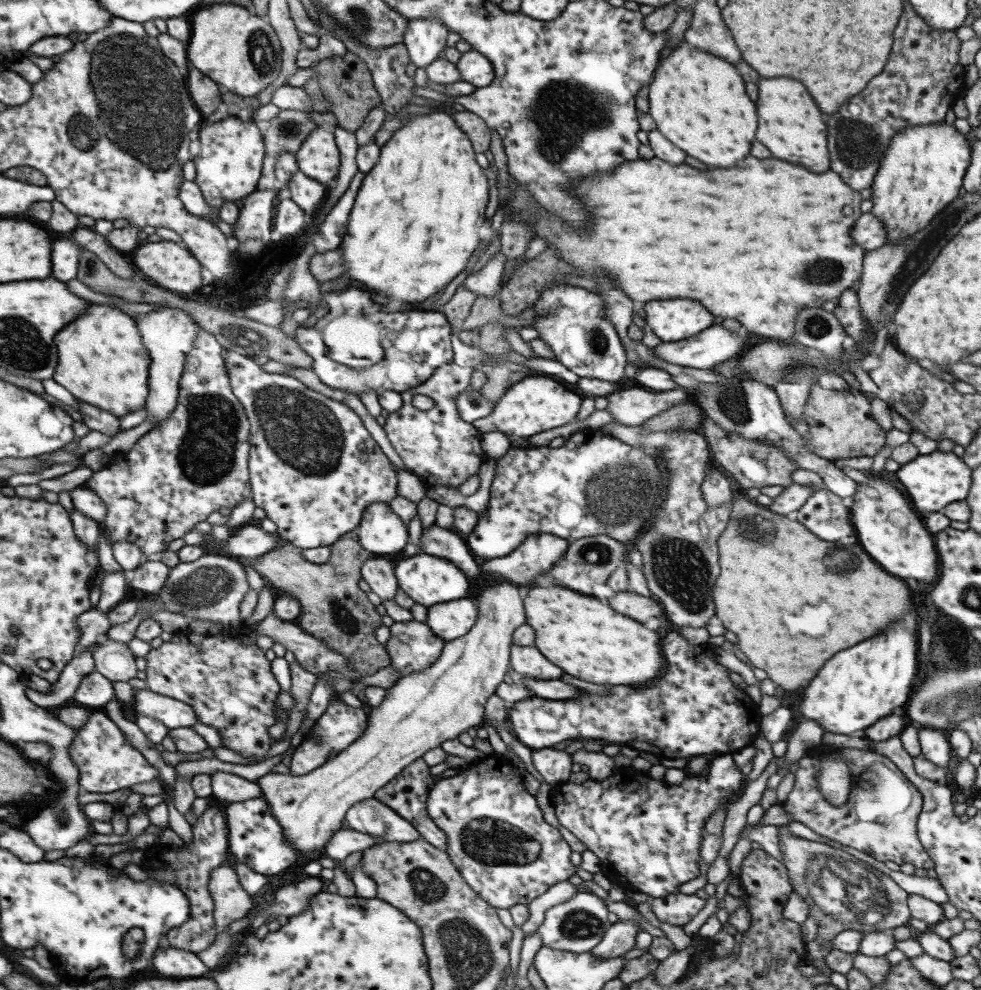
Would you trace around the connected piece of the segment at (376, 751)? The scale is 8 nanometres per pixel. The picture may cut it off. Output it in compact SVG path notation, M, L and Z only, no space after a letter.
M499 584L499 586L491 586L489 588L484 588L478 595L473 599L473 603L476 605L476 621L473 626L466 632L465 635L455 638L453 640L444 641L444 646L439 654L439 657L431 666L420 670L419 672L412 672L411 674L401 675L391 687L385 690L385 695L381 703L375 708L366 708L366 727L363 734L354 740L347 748L344 748L339 754L327 759L325 764L315 768L311 772L304 774L303 776L291 776L286 774L277 773L266 773L259 777L255 782L259 786L262 799L268 804L269 810L272 812L273 818L277 821L277 824L281 827L282 833L284 834L284 839L292 844L294 851L296 852L297 858L300 859L299 863L302 863L302 858L311 854L311 852L317 852L325 846L329 837L335 832L339 827L341 827L340 822L344 818L346 810L357 802L367 800L373 797L373 794L379 790L379 788L385 787L385 784L389 782L392 778L397 776L398 772L401 772L402 768L405 768L410 762L419 760L420 756L427 752L430 748L437 748L441 742L445 740L453 740L457 735L462 732L466 732L467 729L472 727L477 728L483 725L485 720L484 716L484 704L485 701L494 694L495 687L504 681L504 676L506 675L509 666L509 652L512 645L512 634L515 628L525 624L525 614L523 614L523 606L521 606L521 598L519 598L519 592L515 586L511 584Z

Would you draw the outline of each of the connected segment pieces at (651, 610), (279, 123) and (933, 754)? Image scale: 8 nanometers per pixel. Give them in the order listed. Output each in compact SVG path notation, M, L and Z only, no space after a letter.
M617 592L615 596L611 596L609 600L609 606L623 614L623 616L629 616L637 622L645 622L649 618L655 618L663 613L663 610L657 606L658 602L653 602L651 598L643 598L643 596L637 596L637 594L631 594L631 592Z
M279 109L275 118L264 123L262 141L265 155L255 190L279 188L281 184L274 175L276 156L281 151L294 154L306 134L317 127L311 119L308 119L309 115L310 111L307 110Z
M917 726L916 733L921 755L929 762L945 769L953 754L946 733L921 726Z

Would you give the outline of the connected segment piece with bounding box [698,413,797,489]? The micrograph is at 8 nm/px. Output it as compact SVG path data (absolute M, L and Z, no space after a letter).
M704 413L700 420L699 432L706 440L710 450L712 464L721 468L728 476L733 477L743 489L763 488L764 486L782 486L792 482L790 474L797 469L795 463L787 458L780 448L767 446L760 440L747 440L738 434L725 432Z

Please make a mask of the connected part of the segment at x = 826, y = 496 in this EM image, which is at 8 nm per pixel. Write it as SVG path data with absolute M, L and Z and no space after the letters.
M821 488L811 493L795 512L795 521L817 538L835 542L853 534L850 516L846 500L829 489Z

